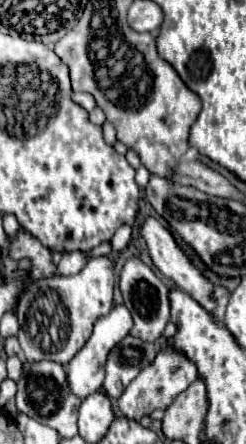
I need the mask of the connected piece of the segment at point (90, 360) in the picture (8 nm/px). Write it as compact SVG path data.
M123 305L113 307L107 317L101 317L101 319L95 323L95 329L93 329L93 335L89 337L89 341L85 343L85 347L83 347L83 349L71 359L71 363L67 365L67 383L71 385L71 391L75 393L75 397L85 399L87 395L99 391L99 387L103 385L103 373L105 373L107 353L109 353L119 341L123 341L123 337L129 335L131 325L133 325L131 315L129 315L127 307L123 307Z

